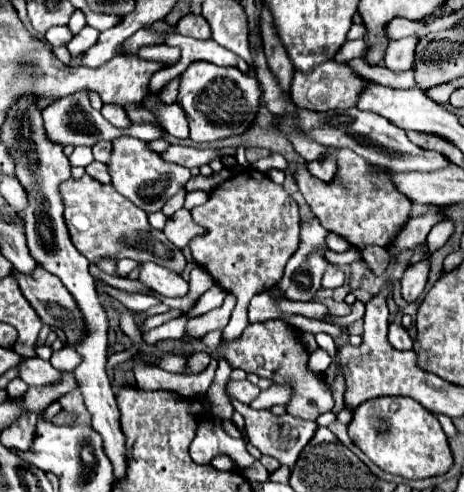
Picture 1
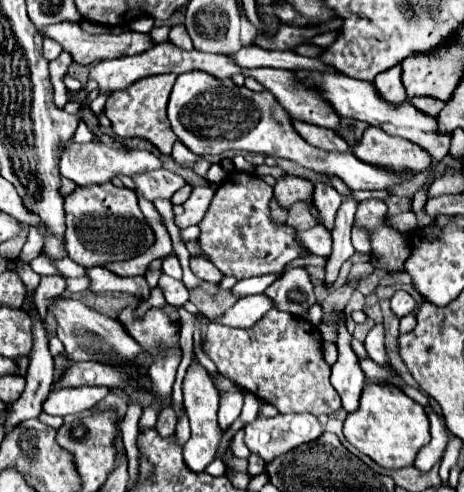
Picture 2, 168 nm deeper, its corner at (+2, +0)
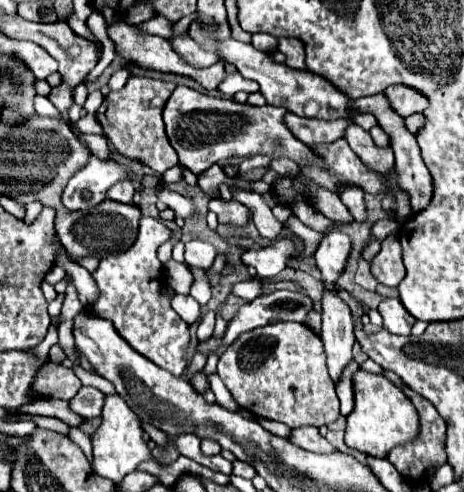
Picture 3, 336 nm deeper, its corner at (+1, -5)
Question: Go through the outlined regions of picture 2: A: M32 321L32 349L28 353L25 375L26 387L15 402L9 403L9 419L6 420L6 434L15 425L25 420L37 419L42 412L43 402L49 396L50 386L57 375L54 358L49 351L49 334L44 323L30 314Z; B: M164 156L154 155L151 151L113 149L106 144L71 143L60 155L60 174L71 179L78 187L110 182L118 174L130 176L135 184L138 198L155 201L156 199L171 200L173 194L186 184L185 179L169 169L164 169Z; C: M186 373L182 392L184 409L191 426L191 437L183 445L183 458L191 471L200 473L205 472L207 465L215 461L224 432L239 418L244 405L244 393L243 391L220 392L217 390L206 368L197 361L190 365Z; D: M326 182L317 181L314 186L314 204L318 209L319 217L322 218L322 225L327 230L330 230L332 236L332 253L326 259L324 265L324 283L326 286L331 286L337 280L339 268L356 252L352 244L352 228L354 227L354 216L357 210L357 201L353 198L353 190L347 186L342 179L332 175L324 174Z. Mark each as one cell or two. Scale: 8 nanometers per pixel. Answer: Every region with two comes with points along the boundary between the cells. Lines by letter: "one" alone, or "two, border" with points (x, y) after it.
A: one
B: two, border (162, 168), (134, 172), (129, 175)
C: two, border (220, 392), (217, 421), (224, 431)
D: two, border (326, 182), (341, 196), (341, 201), (334, 214), (330, 229)

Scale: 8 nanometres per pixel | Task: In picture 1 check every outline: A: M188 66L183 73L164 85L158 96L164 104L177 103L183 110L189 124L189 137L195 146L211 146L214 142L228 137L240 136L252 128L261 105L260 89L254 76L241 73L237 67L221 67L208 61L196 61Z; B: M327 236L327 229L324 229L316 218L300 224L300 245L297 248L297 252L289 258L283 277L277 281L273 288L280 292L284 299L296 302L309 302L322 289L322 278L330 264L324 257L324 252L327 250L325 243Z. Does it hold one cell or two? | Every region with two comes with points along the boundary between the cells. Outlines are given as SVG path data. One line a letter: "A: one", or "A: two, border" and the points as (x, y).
A: two, border (180, 75), (177, 87), (178, 93), (175, 98), (176, 102)
B: one

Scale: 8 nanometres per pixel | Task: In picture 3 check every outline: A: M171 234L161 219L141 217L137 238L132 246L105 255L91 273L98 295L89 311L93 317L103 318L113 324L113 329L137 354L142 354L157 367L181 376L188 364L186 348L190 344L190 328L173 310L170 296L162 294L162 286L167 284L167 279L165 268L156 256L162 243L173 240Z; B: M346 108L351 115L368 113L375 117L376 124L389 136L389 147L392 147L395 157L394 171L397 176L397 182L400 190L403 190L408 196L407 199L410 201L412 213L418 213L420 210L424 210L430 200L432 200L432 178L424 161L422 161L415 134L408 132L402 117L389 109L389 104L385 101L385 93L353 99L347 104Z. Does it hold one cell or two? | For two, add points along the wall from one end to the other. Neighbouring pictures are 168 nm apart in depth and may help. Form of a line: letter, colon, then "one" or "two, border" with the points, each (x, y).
A: one
B: one

